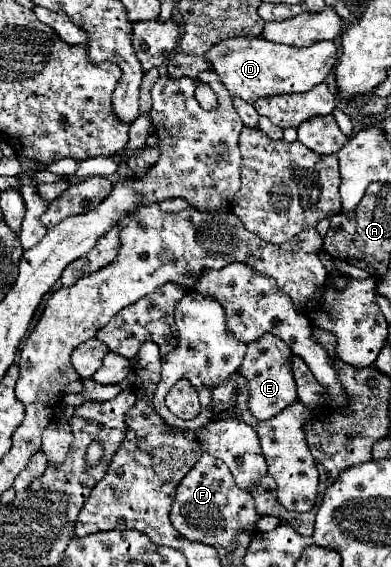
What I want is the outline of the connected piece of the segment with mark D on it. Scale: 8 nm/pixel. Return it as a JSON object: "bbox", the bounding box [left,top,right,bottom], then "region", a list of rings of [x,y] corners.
{"bbox":[205,35,339,103],"region":[[[245,35],[223,39],[207,51],[205,59],[213,63],[213,71],[219,75],[231,95],[239,95],[247,103],[253,103],[259,97],[309,91],[311,87],[319,85],[327,77],[327,73],[337,65],[337,55],[339,47],[335,41],[319,41],[301,49],[291,45],[267,43],[267,39],[263,39],[261,35]]]}

